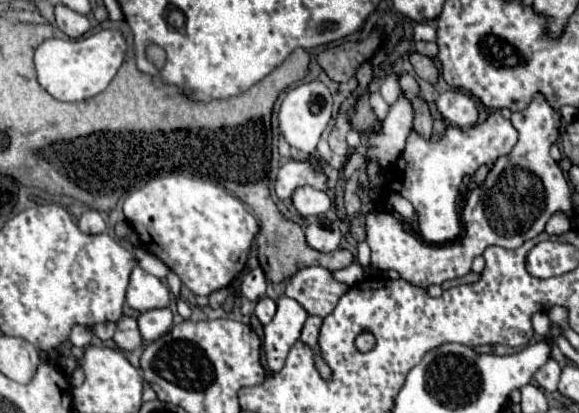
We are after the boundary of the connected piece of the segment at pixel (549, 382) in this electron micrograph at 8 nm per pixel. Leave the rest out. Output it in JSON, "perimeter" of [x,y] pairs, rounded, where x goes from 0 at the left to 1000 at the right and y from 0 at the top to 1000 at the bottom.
{"perimeter":[[[948,869],[927,903],[924,903],[924,918],[927,927],[941,942],[941,947],[959,947],[962,942],[962,927],[965,927],[965,908],[969,908],[969,889],[959,869]]]}

